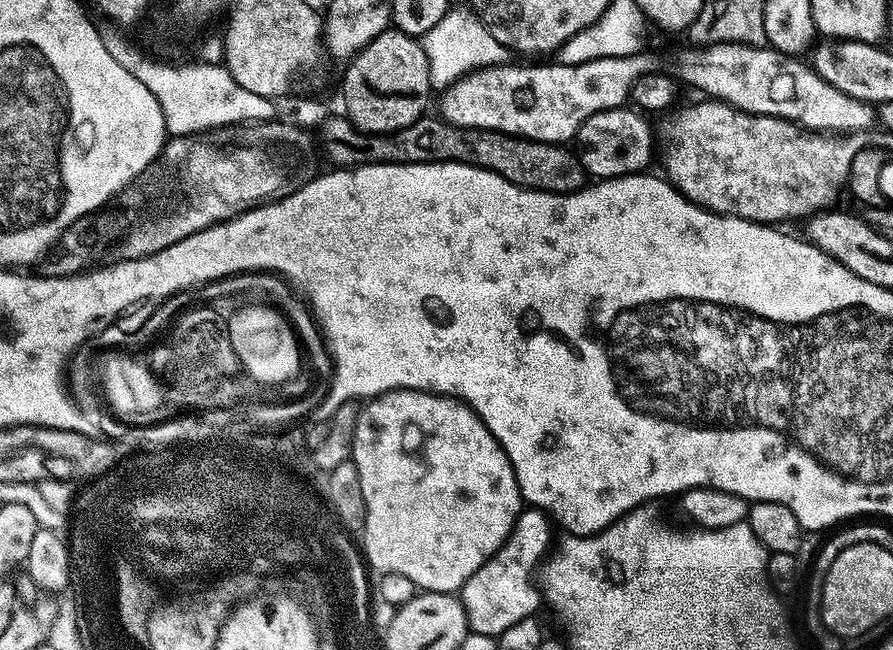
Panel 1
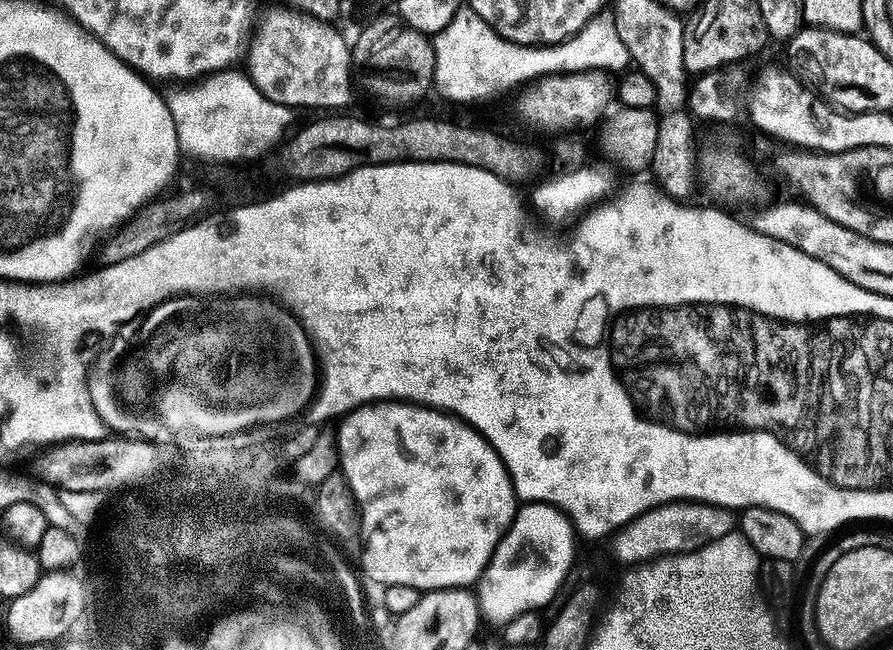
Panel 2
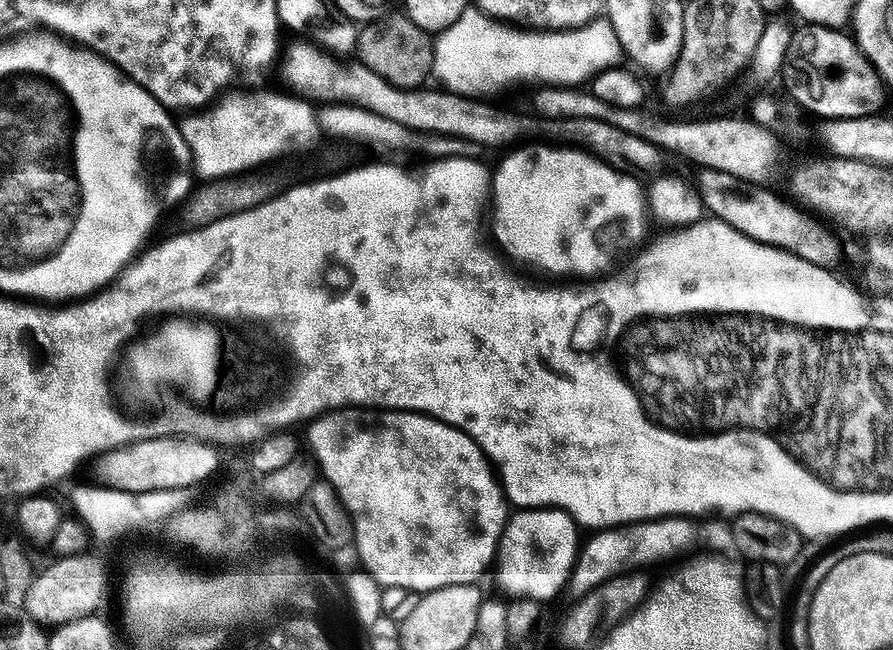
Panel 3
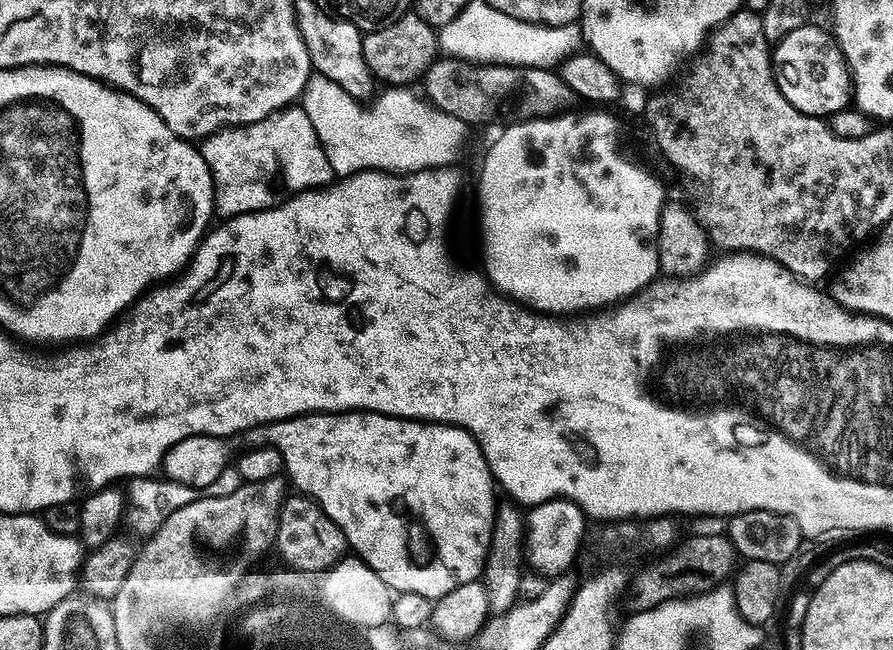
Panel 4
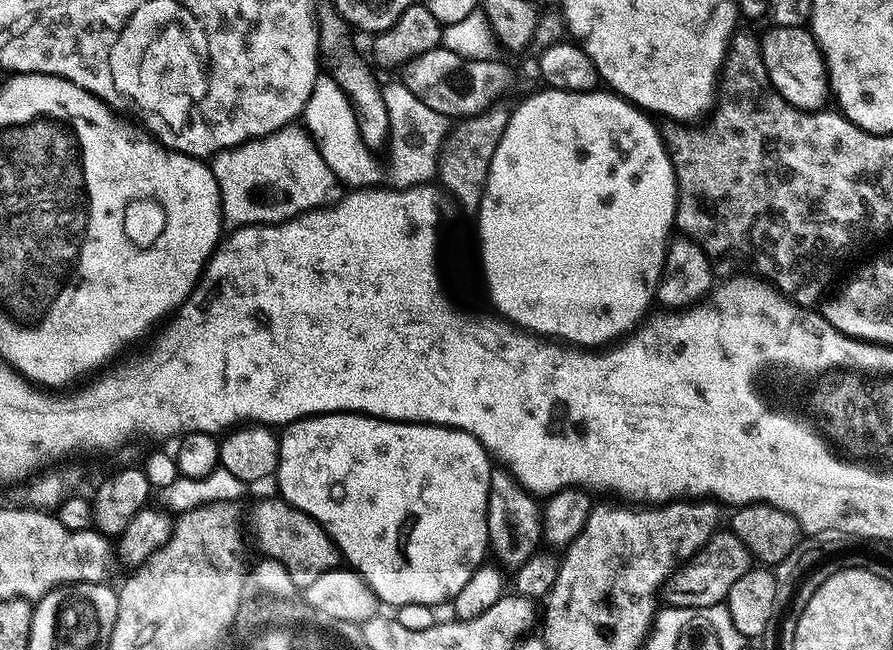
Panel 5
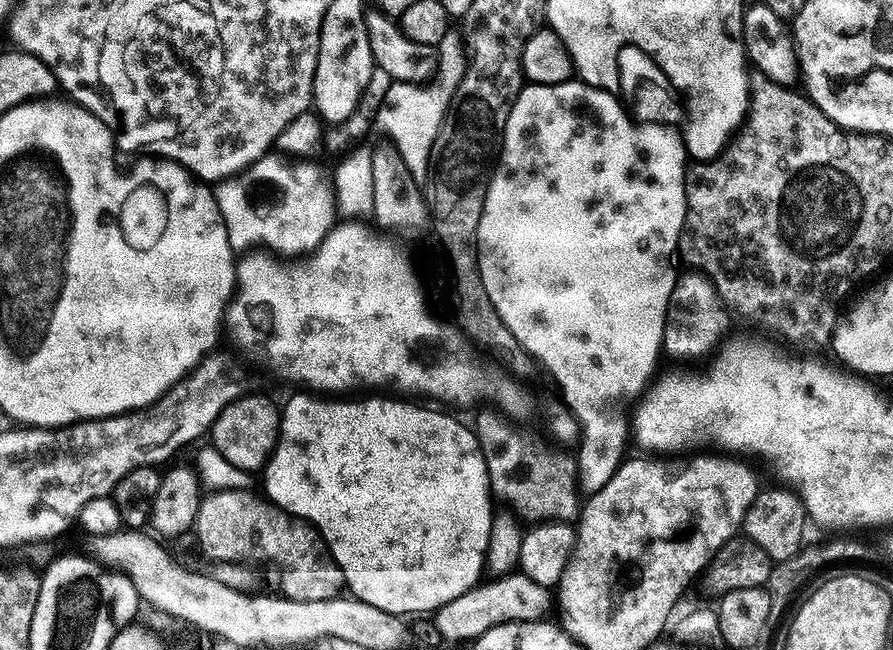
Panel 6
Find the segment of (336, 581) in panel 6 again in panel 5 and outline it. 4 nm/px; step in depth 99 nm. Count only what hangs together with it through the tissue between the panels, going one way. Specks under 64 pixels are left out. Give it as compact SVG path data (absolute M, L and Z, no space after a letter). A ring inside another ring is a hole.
M283 498L276 500L260 500L252 508L252 513L248 516L248 526L246 528L252 531L252 536L256 539L256 544L261 548L265 557L272 557L278 562L284 564L289 578L297 589L306 589L312 582L317 581L322 574L327 571L339 569L342 564L340 552L336 549L336 544L326 534L322 524L314 519L310 514L298 510L294 505L288 504Z

